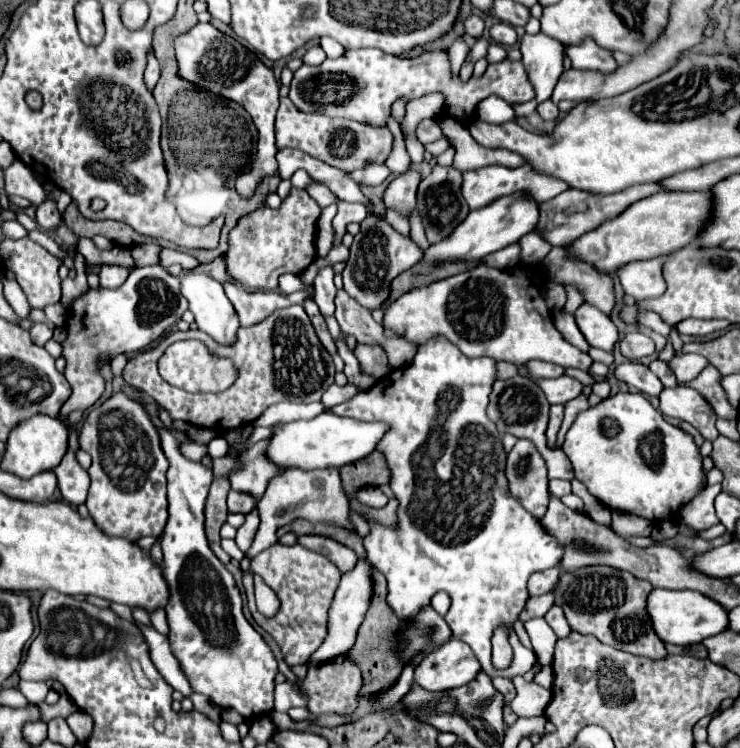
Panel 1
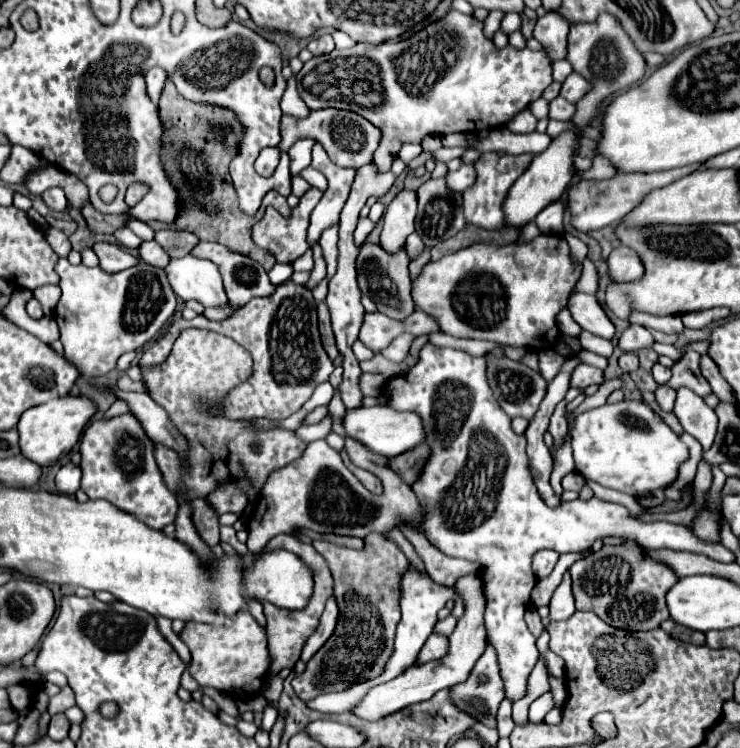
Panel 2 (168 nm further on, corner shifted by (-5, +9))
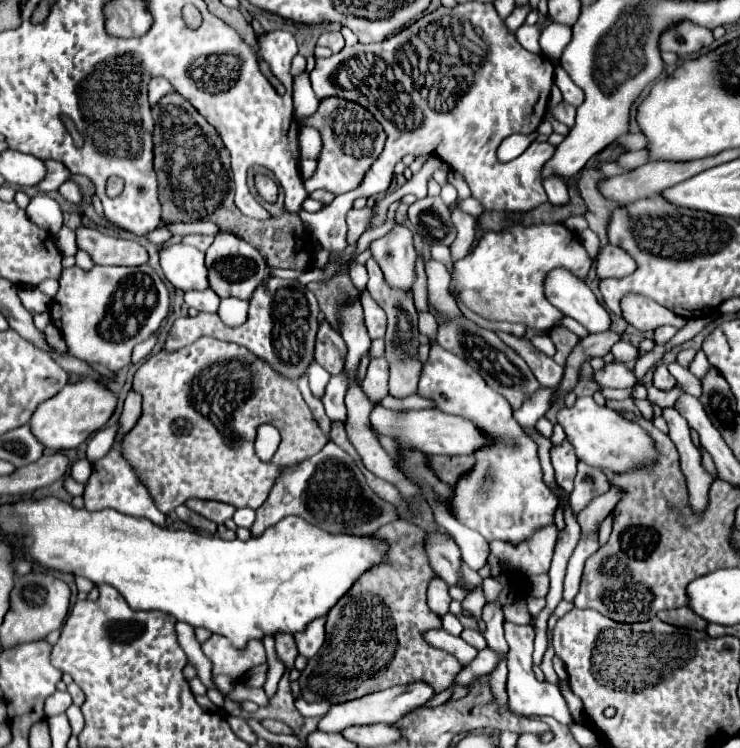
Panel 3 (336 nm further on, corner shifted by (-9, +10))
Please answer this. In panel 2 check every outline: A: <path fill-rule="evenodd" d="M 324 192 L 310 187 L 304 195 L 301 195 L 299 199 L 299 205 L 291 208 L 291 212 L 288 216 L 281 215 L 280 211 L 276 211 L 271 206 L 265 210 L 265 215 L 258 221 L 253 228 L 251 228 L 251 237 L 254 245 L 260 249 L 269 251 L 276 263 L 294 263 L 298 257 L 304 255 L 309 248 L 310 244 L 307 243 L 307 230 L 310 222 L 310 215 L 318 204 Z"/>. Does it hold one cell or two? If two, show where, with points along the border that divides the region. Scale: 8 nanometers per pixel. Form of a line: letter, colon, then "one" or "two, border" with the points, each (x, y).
A: one

